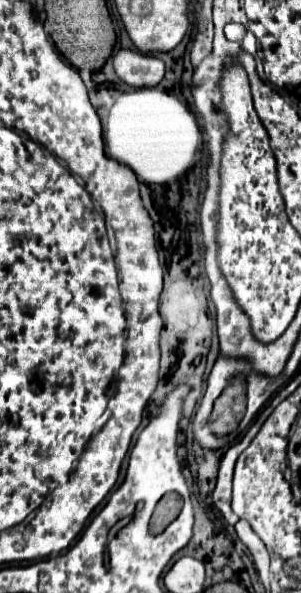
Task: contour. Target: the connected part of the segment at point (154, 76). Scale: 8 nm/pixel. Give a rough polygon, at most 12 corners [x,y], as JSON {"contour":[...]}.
{"contour":[[119,50],[113,68],[131,88],[153,88],[165,76],[159,58]]}

